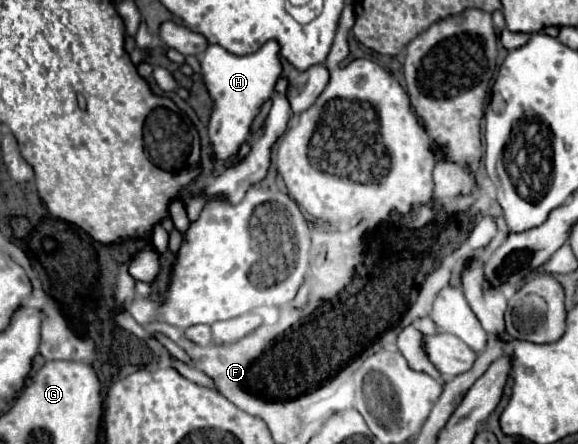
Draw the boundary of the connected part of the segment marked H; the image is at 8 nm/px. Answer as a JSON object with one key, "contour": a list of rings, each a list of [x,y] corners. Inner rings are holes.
{"contour":[[[269,40],[255,54],[237,56],[221,48],[219,44],[211,44],[201,54],[201,72],[205,78],[205,86],[209,96],[213,98],[213,112],[209,120],[209,138],[215,148],[215,156],[219,160],[229,158],[239,150],[239,146],[249,136],[249,126],[253,118],[259,114],[261,106],[271,98],[275,84],[281,76],[281,56],[279,44]]]}

